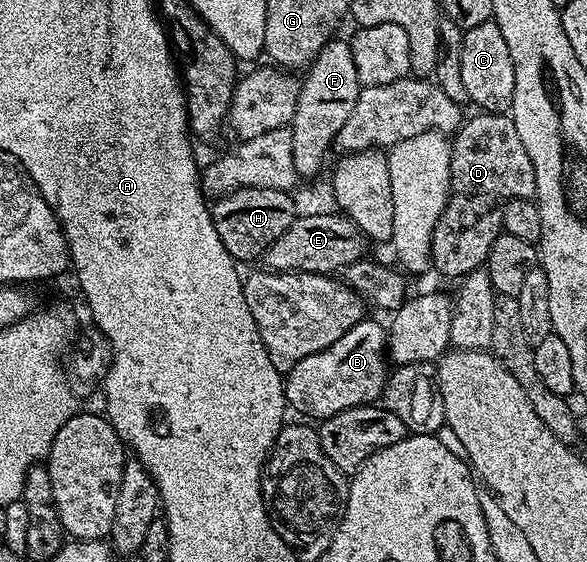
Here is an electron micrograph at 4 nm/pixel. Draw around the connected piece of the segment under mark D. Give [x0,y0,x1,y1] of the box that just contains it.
[431,113,535,281]

